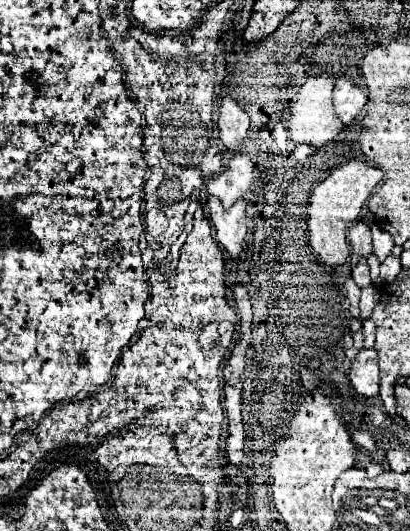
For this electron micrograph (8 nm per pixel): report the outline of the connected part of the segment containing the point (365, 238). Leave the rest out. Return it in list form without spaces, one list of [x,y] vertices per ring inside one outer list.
[[[355,222],[351,226],[351,230],[347,232],[347,240],[351,244],[351,252],[353,252],[353,258],[359,260],[361,256],[367,258],[371,254],[371,232],[369,232],[369,226],[365,222]]]

